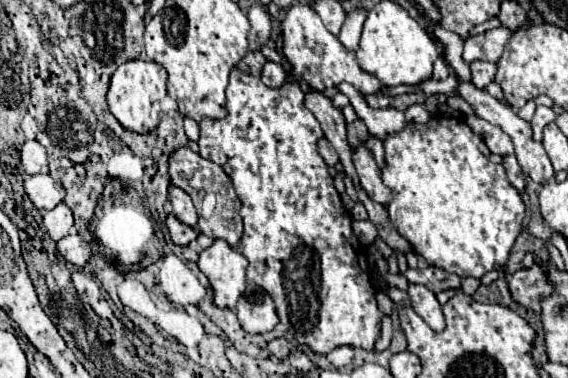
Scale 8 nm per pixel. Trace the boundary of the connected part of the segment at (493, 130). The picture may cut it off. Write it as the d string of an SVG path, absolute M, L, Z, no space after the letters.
M469 116L465 120L479 136L483 136L487 148L493 152L493 154L499 154L499 156L507 156L507 154L513 154L513 142L509 138L509 134L505 134L499 126L493 126L477 116Z

